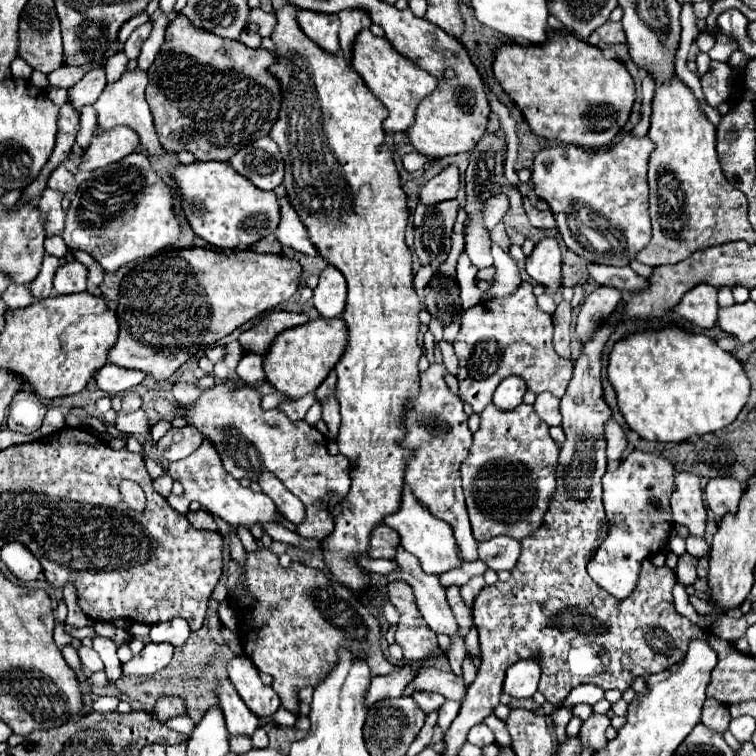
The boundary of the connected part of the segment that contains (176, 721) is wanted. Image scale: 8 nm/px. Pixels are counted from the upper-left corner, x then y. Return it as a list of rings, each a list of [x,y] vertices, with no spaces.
[[[183,715],[183,717],[173,717],[173,719],[169,719],[167,725],[169,725],[171,729],[183,733],[183,735],[189,735],[189,733],[193,731],[193,725],[195,725],[195,723],[193,723],[187,715]]]

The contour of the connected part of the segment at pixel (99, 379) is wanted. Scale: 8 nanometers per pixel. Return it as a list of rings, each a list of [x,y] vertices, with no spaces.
[[[105,365],[95,373],[95,385],[103,393],[109,393],[111,397],[139,385],[145,379],[145,373],[133,371],[133,369],[123,369],[117,365]]]

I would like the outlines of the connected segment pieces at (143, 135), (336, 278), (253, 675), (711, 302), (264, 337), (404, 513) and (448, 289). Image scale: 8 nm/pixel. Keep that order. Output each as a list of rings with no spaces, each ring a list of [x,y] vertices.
[[[125,71],[121,75],[121,79],[113,85],[107,85],[103,89],[103,93],[99,95],[97,103],[93,103],[93,109],[97,113],[97,129],[99,131],[109,131],[117,125],[129,125],[133,129],[137,129],[137,135],[141,139],[141,147],[145,151],[149,151],[149,155],[161,155],[165,153],[159,139],[157,139],[157,133],[155,133],[155,127],[153,127],[153,117],[151,117],[151,111],[149,111],[149,105],[145,101],[145,91],[147,87],[147,73],[145,71]]]
[[[329,265],[319,275],[319,285],[315,287],[313,293],[315,293],[313,305],[321,317],[333,319],[333,317],[343,315],[345,301],[347,301],[347,283],[345,283],[345,277],[341,275],[341,271],[337,271],[335,267]]]
[[[239,655],[231,659],[227,665],[227,673],[239,697],[259,719],[267,719],[279,709],[281,701],[277,693],[261,683],[259,671],[257,667],[253,667],[253,661],[249,657]]]
[[[705,283],[693,287],[683,295],[683,299],[677,305],[679,313],[683,319],[709,329],[717,323],[717,313],[719,313],[719,303],[717,303],[717,289],[709,287]]]
[[[273,311],[269,315],[265,315],[257,325],[253,325],[251,329],[243,331],[239,335],[239,343],[243,347],[245,353],[257,353],[261,357],[267,355],[271,343],[275,341],[275,337],[279,333],[283,333],[285,329],[297,327],[307,323],[309,319],[303,313],[291,313],[291,311]]]
[[[405,485],[403,489],[403,497],[401,497],[401,507],[397,513],[389,515],[385,519],[385,523],[393,529],[399,531],[401,535],[401,545],[411,553],[415,555],[419,561],[421,561],[421,567],[423,571],[427,573],[433,573],[433,575],[441,575],[445,571],[451,571],[455,567],[459,567],[463,561],[459,557],[459,551],[457,551],[457,541],[453,539],[453,529],[449,527],[449,523],[433,517],[421,503],[419,499],[411,493],[411,489]]]
[[[433,275],[431,283],[423,289],[423,305],[431,313],[433,319],[441,319],[445,325],[449,325],[457,313],[461,313],[461,297],[459,297],[459,283],[455,283],[449,277]]]

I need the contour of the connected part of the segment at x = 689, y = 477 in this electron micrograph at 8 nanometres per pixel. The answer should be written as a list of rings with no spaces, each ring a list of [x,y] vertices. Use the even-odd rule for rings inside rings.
[[[685,471],[675,475],[675,491],[671,495],[671,511],[673,511],[675,523],[685,525],[689,529],[691,537],[703,539],[707,509],[703,503],[703,491],[701,491],[697,475],[685,473]]]

